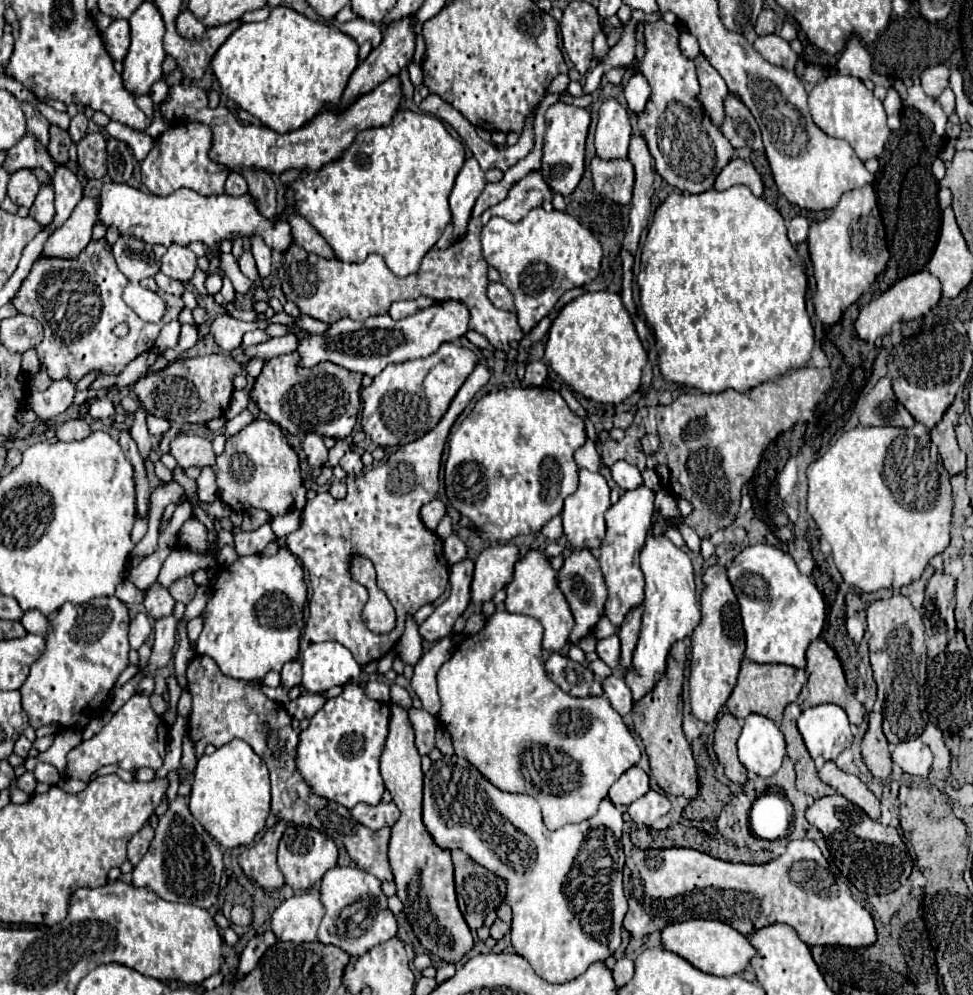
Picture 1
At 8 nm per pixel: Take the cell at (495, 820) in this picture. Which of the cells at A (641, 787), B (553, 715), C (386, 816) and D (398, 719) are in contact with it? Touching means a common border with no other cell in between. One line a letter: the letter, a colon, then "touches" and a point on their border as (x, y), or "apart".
A: touches (612, 801)
B: touches (494, 784)
C: apart
D: touches (424, 823)

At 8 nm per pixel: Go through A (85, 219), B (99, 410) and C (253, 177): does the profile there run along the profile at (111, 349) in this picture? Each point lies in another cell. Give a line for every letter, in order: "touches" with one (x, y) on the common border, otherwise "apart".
A: touches (65, 258)
B: apart
C: apart

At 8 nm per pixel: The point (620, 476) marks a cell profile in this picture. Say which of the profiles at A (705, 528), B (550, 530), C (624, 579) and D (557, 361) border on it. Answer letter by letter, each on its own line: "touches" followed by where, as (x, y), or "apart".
A: touches (627, 462)
B: apart
C: touches (633, 488)
D: apart

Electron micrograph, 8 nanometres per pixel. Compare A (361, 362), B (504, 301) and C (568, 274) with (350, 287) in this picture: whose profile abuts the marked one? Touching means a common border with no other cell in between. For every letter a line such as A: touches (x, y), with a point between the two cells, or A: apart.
A: touches (356, 319)
B: touches (493, 304)
C: touches (506, 220)

